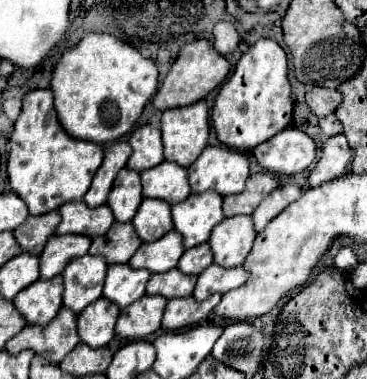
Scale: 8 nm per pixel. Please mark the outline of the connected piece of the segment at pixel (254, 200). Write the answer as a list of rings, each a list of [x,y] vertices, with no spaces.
[[[270,172],[250,174],[250,178],[246,180],[246,188],[240,194],[224,196],[222,210],[224,210],[226,216],[252,214],[256,210],[256,206],[278,186],[280,186],[278,178],[274,174],[270,174]]]

